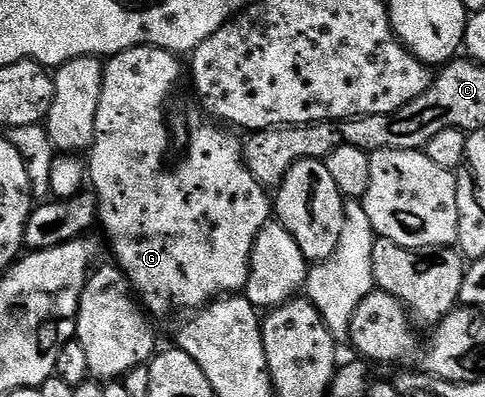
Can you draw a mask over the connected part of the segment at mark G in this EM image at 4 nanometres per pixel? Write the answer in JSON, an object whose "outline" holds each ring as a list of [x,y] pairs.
{"outline":[[[141,46],[145,48],[129,48],[118,56],[113,56],[105,64],[105,77],[103,78],[103,94],[99,98],[99,114],[95,114],[95,138],[93,147],[87,156],[87,180],[91,185],[91,191],[97,196],[97,215],[100,227],[105,227],[109,235],[109,244],[113,247],[113,256],[116,267],[121,269],[122,274],[129,279],[129,285],[140,303],[154,317],[165,316],[178,308],[184,314],[193,314],[206,307],[210,302],[224,298],[230,294],[244,293],[249,282],[249,263],[253,254],[255,240],[266,224],[270,223],[275,212],[275,204],[265,185],[260,184],[251,174],[251,170],[245,164],[245,149],[243,140],[237,136],[236,131],[222,126],[217,122],[208,122],[192,129],[189,134],[189,143],[184,149],[185,157],[178,162],[177,168],[165,168],[165,155],[171,149],[171,135],[167,123],[167,111],[165,103],[169,95],[177,88],[181,80],[181,64],[176,60],[174,53],[167,48],[155,48],[152,46]]]}

